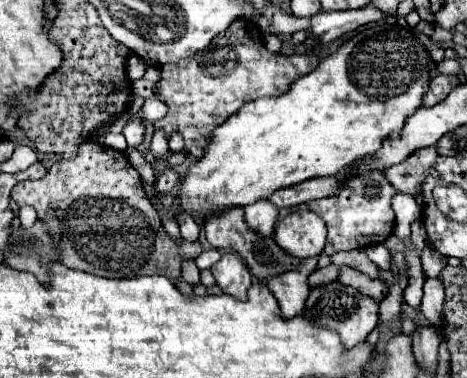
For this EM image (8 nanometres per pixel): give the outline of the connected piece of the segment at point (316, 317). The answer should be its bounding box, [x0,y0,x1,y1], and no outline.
[303,282,379,350]

